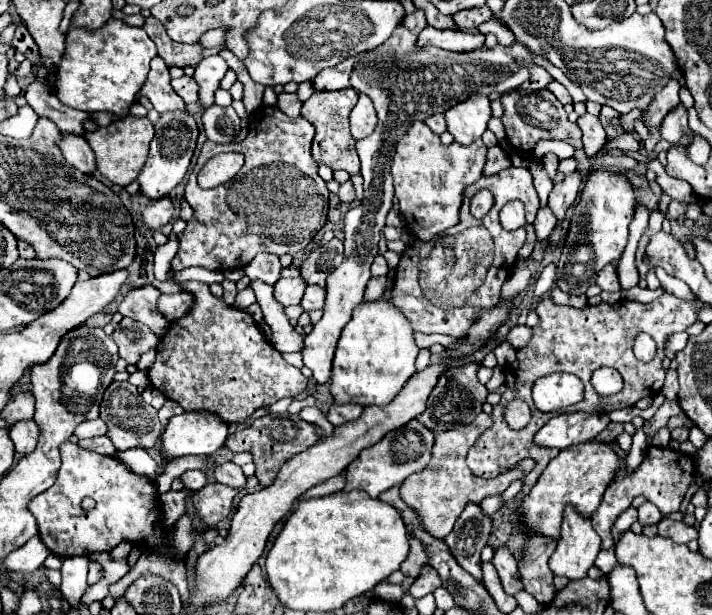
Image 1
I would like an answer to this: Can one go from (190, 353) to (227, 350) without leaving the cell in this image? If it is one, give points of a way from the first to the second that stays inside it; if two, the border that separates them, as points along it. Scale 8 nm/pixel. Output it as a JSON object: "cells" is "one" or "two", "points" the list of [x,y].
{"cells":"one","points":[[190,356]]}

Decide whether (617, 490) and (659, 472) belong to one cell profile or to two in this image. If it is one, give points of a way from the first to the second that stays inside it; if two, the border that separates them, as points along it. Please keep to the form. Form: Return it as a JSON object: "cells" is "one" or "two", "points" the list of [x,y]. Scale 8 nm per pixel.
{"cells":"one","points":[[640,485]]}

